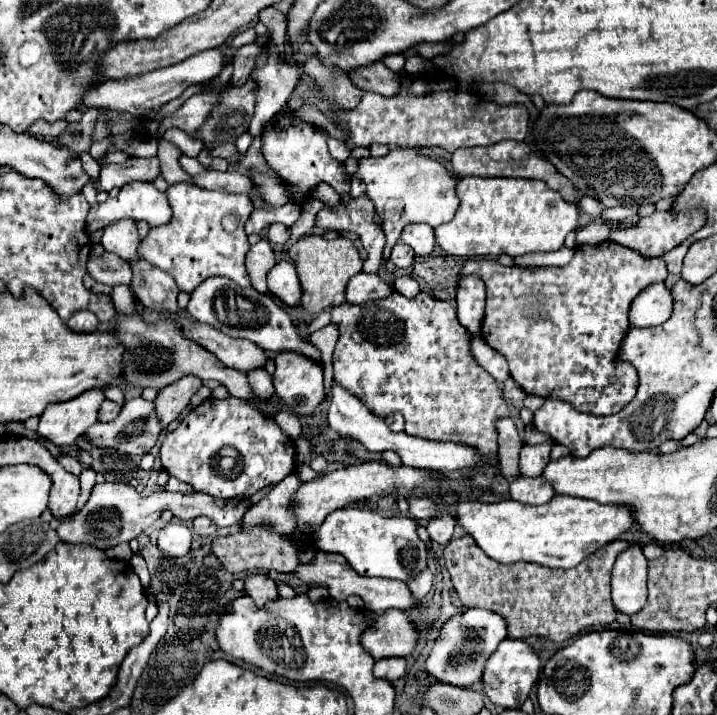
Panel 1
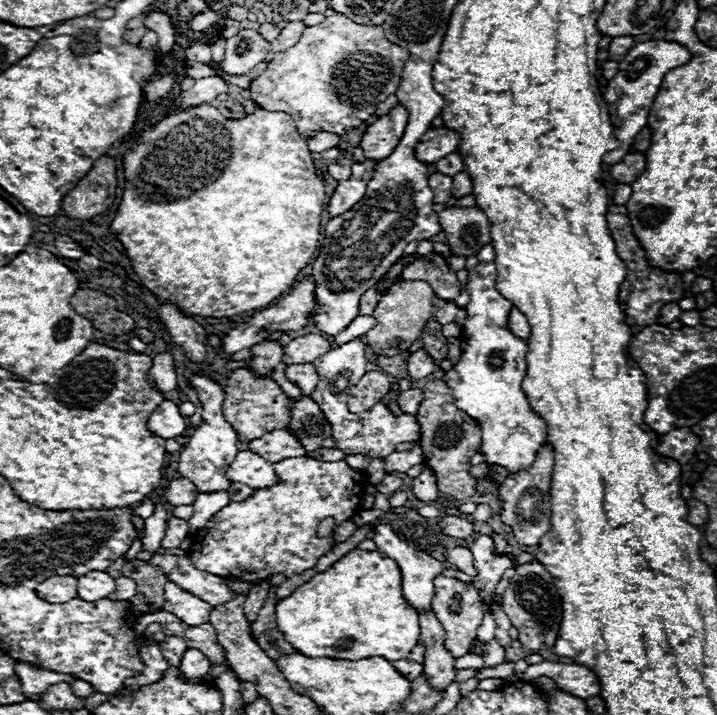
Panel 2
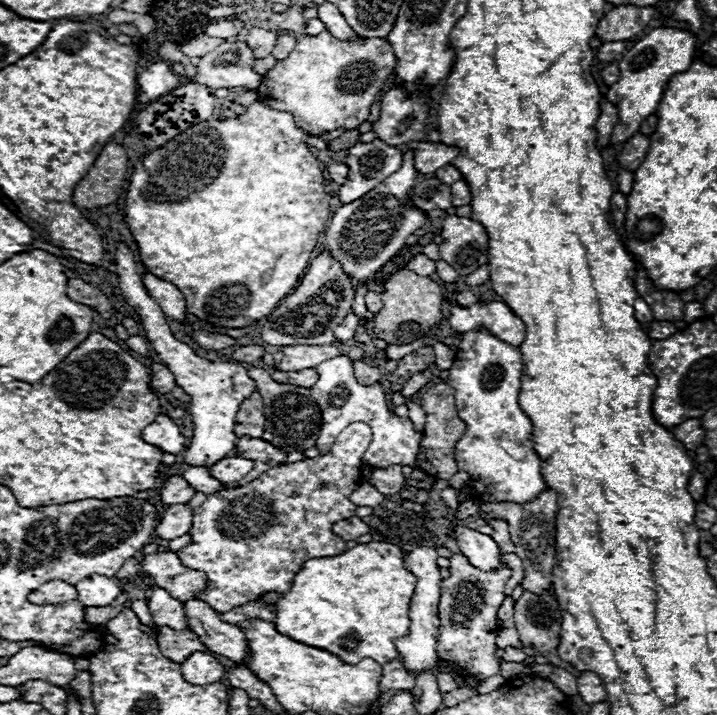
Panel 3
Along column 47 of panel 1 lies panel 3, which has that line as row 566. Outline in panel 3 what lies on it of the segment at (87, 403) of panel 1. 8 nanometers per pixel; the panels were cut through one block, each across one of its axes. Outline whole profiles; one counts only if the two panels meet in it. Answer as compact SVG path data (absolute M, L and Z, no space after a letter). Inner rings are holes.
M428 546L418 547L412 552L406 554L406 566L408 570L416 576L418 584L414 590L414 598L410 602L410 632L408 636L396 638L396 650L398 650L398 658L400 662L404 662L404 668L418 676L424 670L436 670L438 668L438 654L436 654L436 640L440 634L440 620L438 620L438 598L440 598L440 568L436 564L436 550L428 548Z

